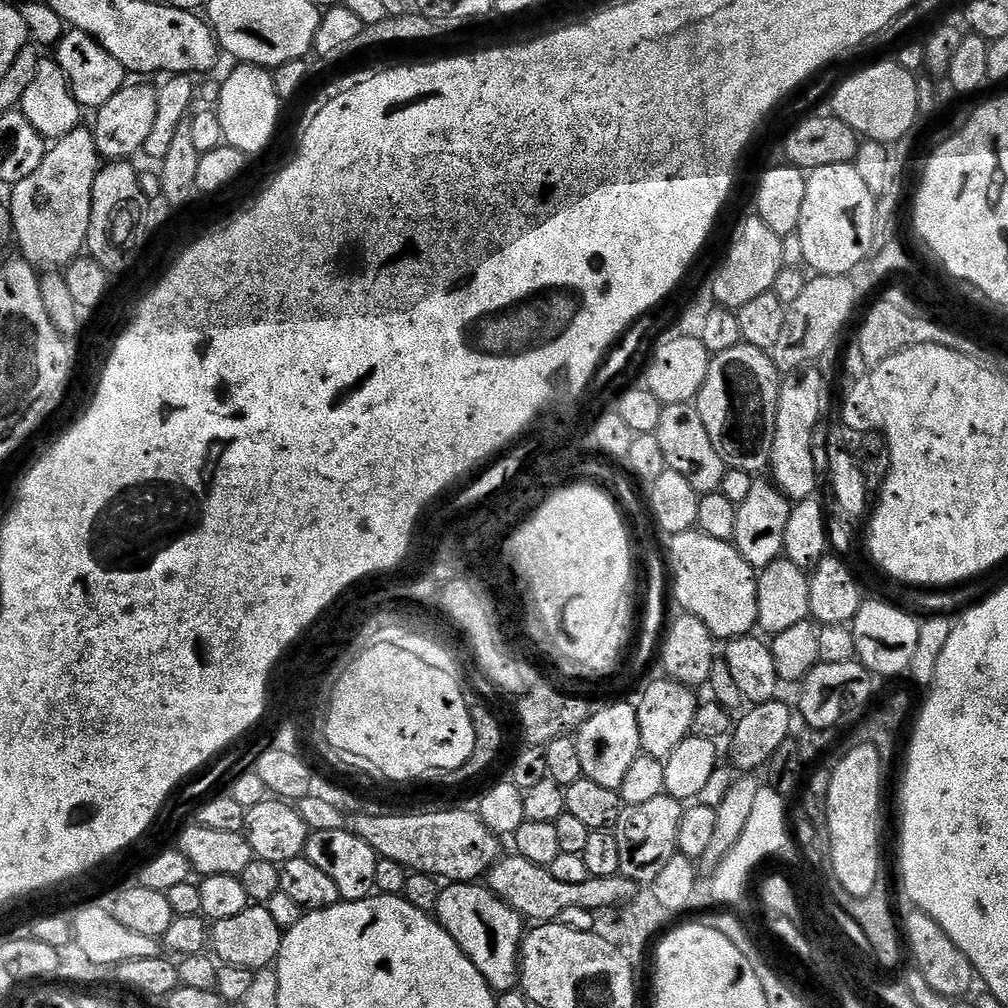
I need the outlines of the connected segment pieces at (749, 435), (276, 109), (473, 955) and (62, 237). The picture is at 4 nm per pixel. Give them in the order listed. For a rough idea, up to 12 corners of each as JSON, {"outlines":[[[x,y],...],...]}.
{"outlines":[[[743,342],[694,403],[728,468],[771,465],[781,373]],[[240,64],[223,77],[225,145],[258,155],[282,102],[272,72]],[[480,882],[441,887],[435,919],[493,992],[520,983],[525,921]],[[89,127],[11,187],[21,257],[64,268],[87,245],[102,157]]]}

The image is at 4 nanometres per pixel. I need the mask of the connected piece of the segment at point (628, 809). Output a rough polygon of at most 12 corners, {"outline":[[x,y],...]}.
{"outline":[[667,794],[624,804],[620,875],[650,886],[676,851],[685,805]]}

